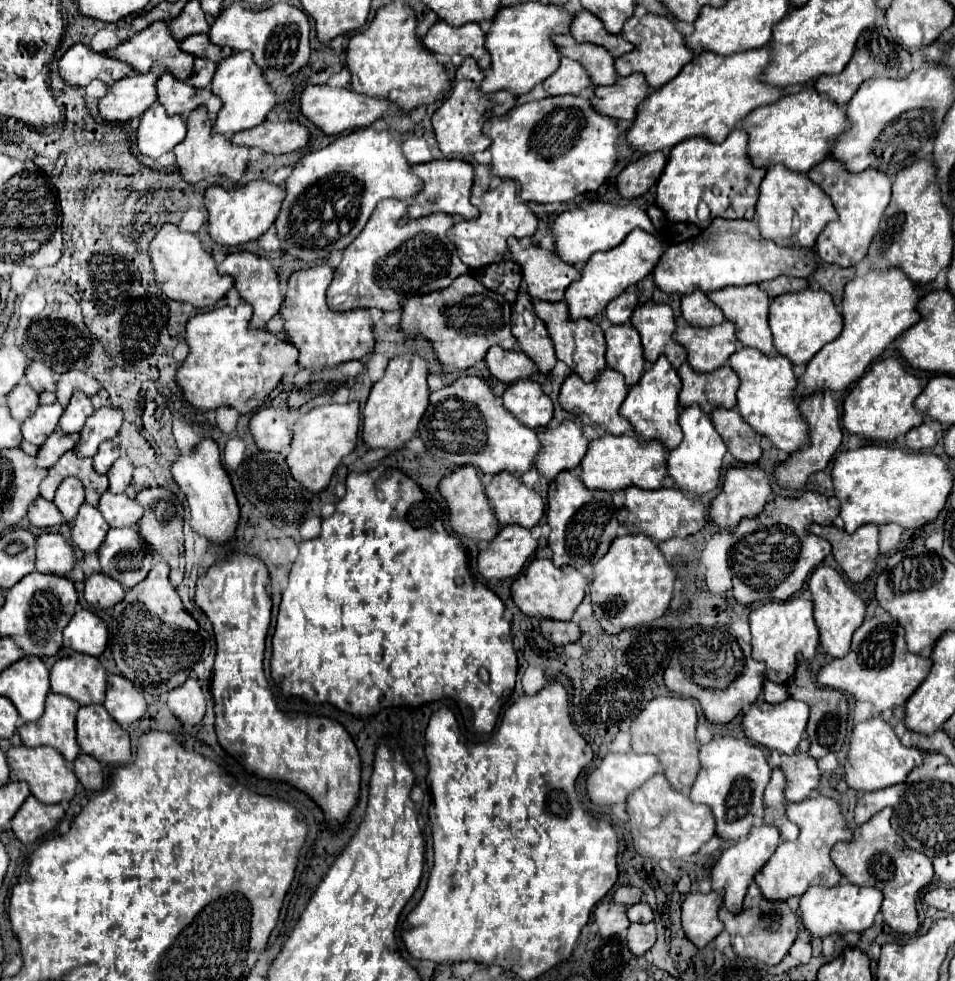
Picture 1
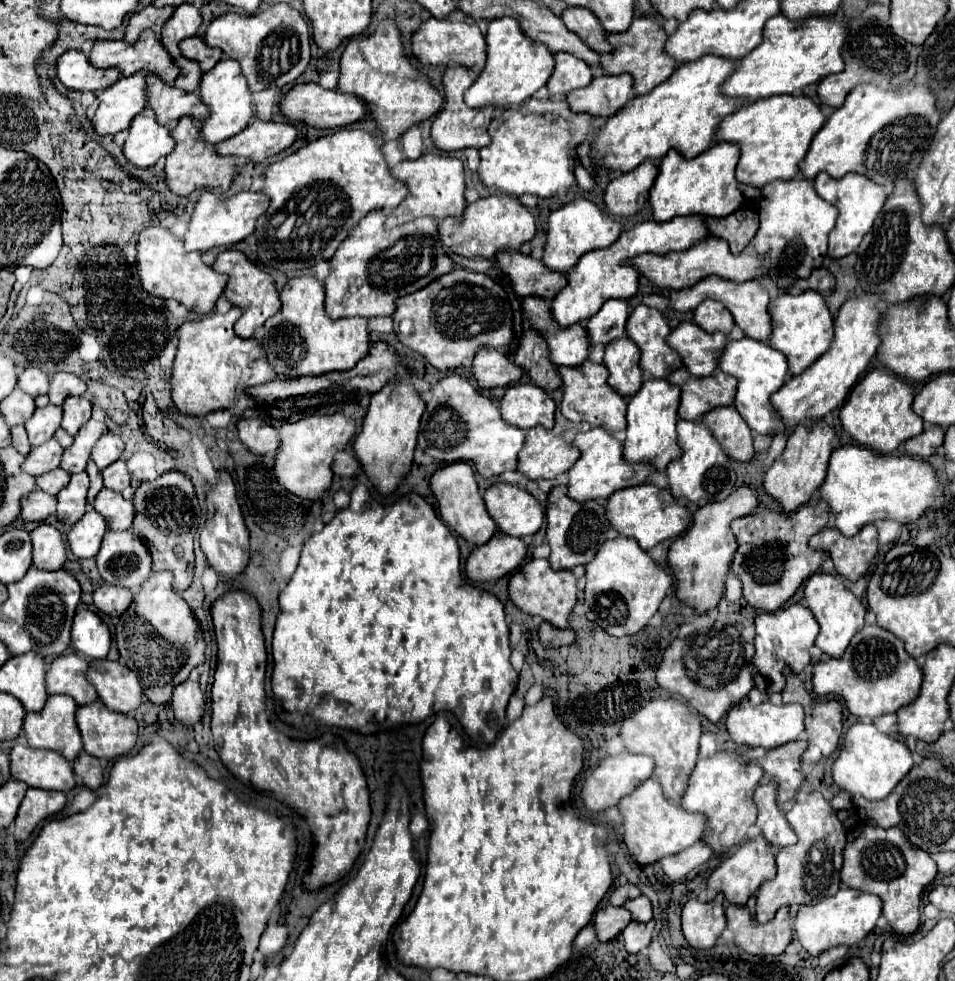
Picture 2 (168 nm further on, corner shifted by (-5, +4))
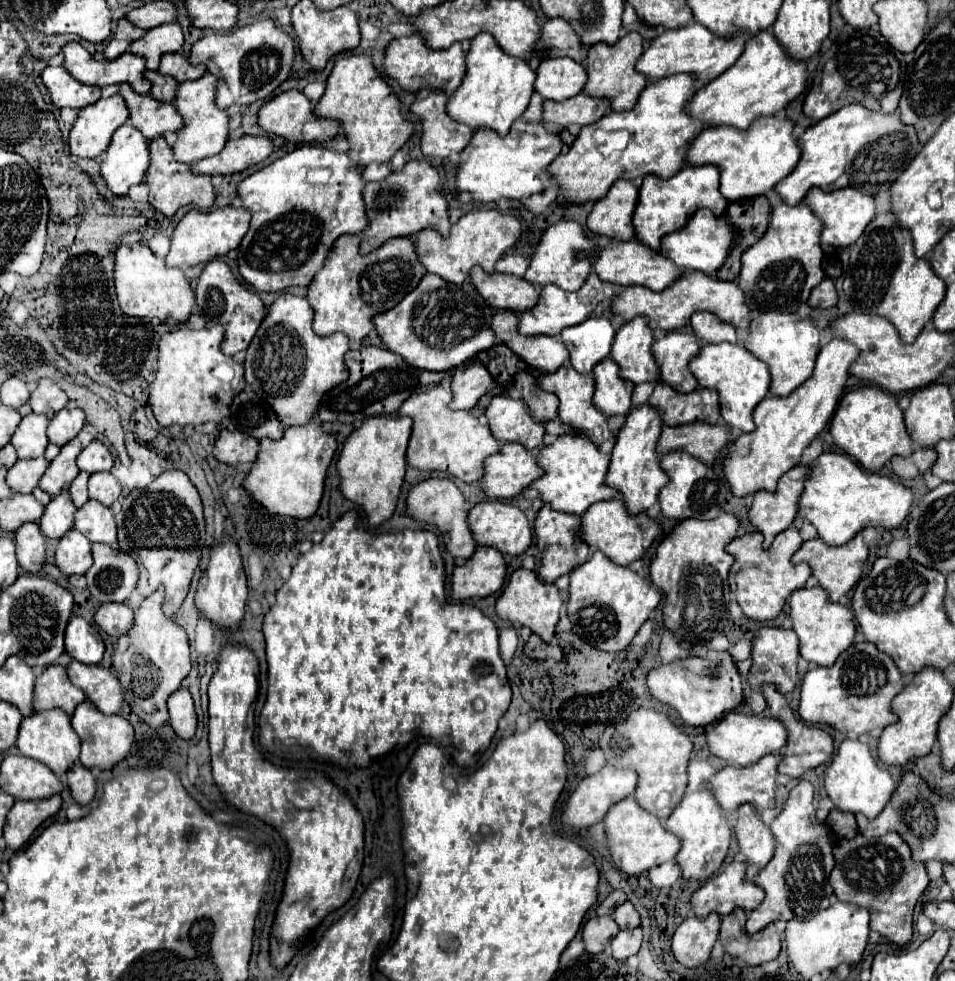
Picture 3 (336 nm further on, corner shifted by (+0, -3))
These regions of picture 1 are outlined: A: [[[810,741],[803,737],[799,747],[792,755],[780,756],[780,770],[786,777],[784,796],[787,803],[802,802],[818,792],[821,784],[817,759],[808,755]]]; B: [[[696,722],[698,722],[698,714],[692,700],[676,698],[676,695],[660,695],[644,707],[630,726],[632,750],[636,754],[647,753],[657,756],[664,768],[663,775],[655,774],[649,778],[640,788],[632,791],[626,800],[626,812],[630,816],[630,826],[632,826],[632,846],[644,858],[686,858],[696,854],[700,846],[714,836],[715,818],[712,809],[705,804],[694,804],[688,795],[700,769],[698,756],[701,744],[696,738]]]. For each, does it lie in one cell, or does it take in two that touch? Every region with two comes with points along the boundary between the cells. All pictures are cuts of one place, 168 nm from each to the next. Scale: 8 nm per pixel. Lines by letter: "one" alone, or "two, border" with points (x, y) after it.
A: one
B: two, border (663, 774), (673, 788), (687, 794)

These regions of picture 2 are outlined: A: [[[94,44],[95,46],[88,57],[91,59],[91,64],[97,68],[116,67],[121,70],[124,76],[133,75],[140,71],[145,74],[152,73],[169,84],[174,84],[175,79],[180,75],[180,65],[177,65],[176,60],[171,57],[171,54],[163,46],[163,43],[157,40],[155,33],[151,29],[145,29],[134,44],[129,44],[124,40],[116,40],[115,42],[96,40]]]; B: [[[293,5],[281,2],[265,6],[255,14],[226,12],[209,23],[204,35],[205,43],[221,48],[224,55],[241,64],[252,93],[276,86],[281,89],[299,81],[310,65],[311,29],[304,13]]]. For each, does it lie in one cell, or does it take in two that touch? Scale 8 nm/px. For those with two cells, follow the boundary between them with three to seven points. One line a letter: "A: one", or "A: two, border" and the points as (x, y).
A: one
B: one

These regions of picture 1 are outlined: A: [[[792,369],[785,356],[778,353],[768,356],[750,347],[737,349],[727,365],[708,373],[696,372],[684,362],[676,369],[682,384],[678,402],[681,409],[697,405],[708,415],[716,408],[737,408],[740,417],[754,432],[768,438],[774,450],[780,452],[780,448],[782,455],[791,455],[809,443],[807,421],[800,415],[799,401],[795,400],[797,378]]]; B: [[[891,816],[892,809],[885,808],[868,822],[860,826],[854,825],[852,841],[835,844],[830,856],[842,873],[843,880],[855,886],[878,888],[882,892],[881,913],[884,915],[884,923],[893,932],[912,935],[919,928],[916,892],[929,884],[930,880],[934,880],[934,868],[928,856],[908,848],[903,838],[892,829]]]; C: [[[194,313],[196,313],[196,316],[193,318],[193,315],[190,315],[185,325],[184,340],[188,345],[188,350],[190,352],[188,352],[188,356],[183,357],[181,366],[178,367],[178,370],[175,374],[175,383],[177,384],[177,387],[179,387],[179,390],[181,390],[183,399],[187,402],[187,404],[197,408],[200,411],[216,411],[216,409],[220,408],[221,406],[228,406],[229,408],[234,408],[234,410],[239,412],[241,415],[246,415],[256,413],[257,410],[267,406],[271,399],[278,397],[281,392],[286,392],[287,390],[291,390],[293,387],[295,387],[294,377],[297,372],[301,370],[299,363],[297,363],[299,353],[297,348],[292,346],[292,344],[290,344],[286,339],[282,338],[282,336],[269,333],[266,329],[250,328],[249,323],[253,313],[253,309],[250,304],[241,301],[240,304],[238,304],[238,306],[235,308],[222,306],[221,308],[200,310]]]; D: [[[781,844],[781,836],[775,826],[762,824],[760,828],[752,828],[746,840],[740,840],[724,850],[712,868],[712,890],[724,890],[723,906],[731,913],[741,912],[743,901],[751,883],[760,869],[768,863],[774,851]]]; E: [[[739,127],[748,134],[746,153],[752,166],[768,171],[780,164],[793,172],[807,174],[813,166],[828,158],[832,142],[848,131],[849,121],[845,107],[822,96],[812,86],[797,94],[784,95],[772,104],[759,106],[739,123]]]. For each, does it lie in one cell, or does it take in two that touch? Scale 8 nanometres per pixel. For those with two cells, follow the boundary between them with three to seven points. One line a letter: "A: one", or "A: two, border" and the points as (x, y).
A: two, border (727, 364), (736, 373), (739, 380), (736, 391), (736, 407)
B: one
C: one
D: one
E: one

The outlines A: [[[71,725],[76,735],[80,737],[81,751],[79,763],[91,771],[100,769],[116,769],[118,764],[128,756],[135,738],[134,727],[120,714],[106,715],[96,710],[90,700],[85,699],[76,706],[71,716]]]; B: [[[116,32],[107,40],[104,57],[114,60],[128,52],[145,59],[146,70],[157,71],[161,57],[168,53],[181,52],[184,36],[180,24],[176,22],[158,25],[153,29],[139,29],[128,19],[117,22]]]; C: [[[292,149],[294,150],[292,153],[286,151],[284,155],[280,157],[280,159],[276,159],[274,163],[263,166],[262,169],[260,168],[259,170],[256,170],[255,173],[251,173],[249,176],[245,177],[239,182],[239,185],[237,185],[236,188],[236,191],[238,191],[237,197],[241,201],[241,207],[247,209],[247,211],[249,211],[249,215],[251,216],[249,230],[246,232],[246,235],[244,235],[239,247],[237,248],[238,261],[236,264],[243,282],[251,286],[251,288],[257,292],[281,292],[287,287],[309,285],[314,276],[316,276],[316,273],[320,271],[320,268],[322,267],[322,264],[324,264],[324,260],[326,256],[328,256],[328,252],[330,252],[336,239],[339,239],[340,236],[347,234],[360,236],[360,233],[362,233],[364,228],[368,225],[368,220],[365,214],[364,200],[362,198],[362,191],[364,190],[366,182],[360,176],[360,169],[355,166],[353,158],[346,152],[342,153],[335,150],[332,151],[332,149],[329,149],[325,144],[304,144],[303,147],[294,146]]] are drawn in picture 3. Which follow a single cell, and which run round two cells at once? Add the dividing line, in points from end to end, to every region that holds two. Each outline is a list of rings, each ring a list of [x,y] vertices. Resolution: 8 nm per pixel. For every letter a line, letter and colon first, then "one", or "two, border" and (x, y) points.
A: one
B: two, border (147, 30), (136, 39), (126, 51)
C: one

